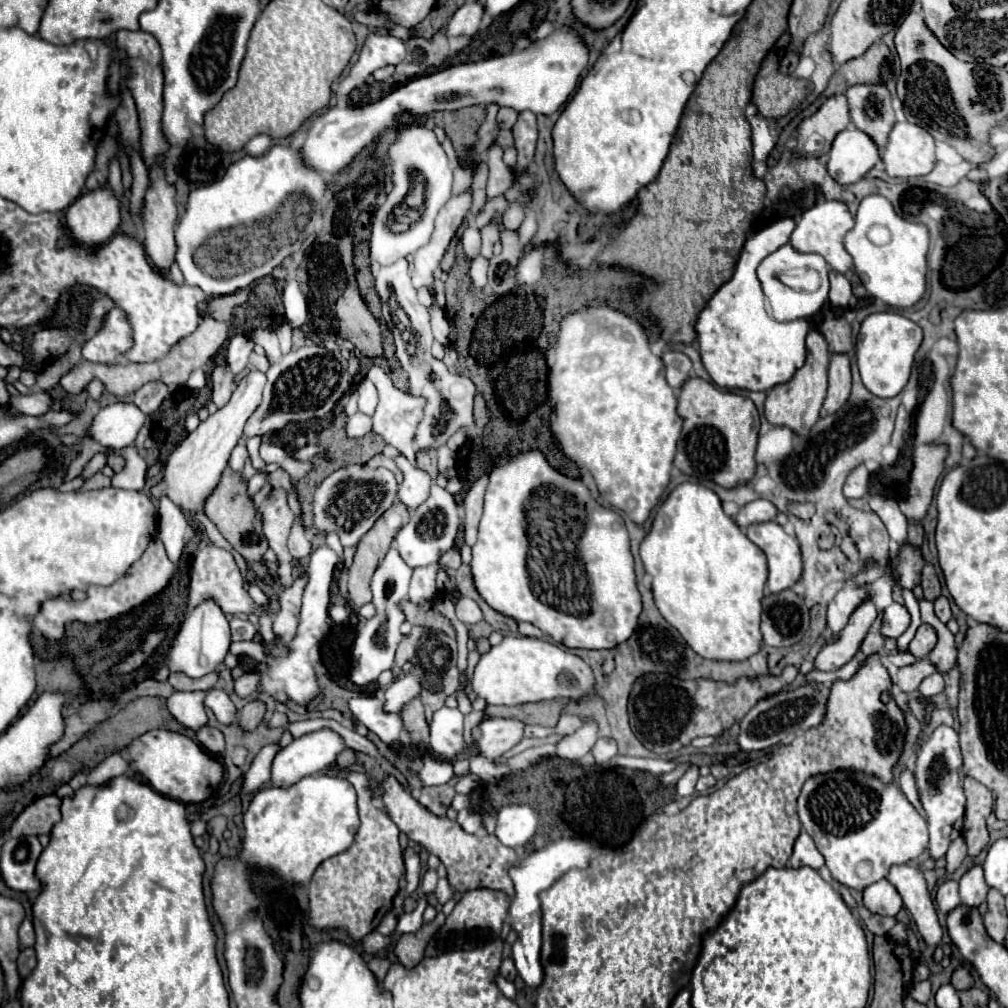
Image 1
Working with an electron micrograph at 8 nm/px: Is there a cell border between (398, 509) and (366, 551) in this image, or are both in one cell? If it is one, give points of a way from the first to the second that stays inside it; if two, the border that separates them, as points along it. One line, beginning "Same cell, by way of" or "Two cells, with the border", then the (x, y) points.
Same cell, by way of (384, 531)

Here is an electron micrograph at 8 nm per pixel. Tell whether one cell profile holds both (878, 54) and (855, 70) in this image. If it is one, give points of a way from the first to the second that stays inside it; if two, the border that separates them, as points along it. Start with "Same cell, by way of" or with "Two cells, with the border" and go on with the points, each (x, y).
Same cell, by way of (868, 67)

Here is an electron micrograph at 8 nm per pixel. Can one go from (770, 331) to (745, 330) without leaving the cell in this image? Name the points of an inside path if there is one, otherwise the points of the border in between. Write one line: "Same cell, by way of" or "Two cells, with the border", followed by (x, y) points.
Same cell, by way of (758, 331)

